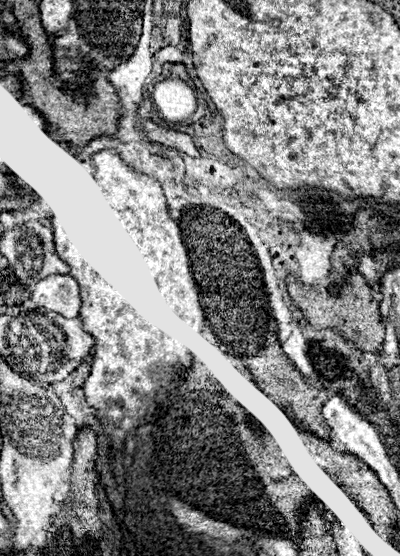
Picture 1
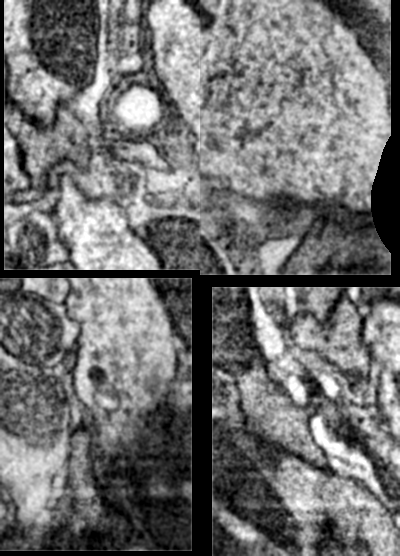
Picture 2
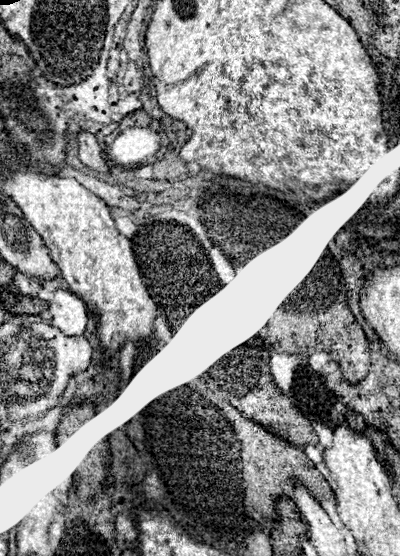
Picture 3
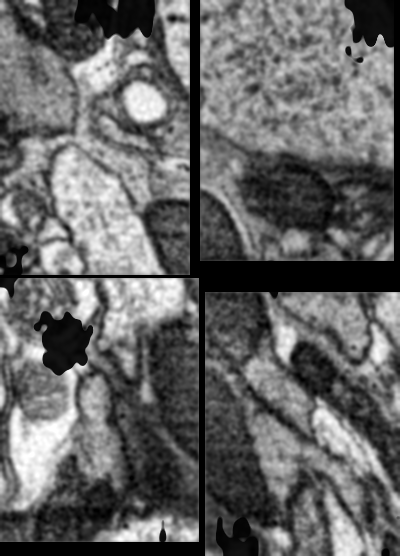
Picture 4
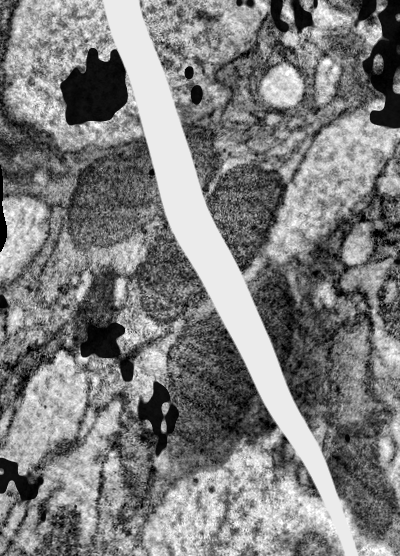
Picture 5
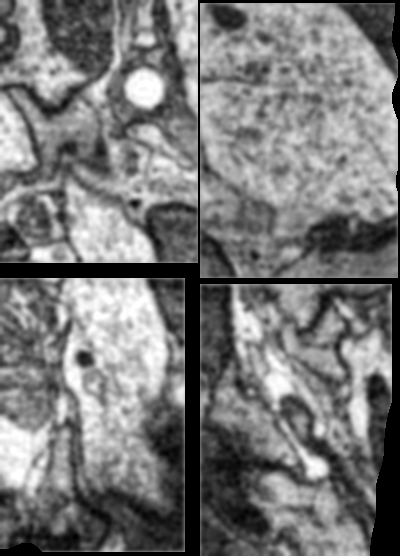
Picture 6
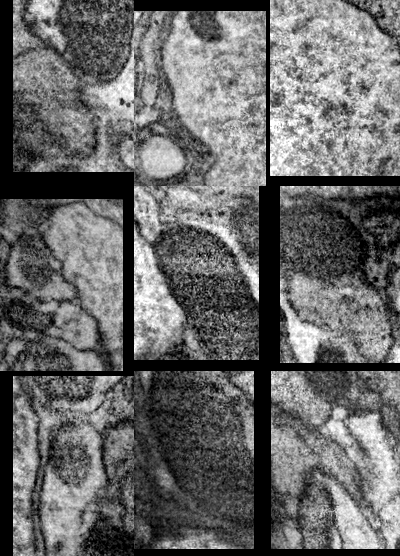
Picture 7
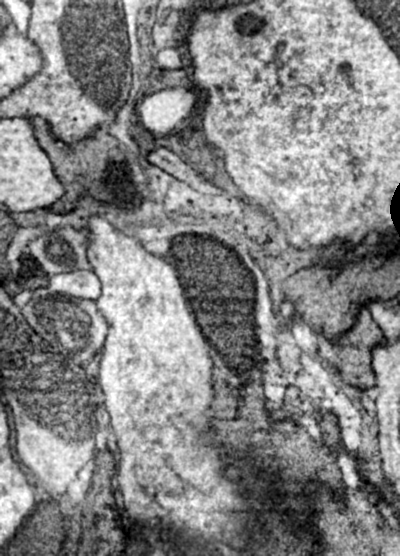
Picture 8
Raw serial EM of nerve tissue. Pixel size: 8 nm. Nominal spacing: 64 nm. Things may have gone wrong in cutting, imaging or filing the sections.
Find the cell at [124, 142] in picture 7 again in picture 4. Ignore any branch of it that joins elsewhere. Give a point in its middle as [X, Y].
[107, 126]

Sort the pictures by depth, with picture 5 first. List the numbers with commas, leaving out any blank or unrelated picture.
5, 3, 7, 4, 1, 2, 6, 8

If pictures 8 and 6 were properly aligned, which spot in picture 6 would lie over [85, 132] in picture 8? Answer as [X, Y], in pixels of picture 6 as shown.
[68, 106]

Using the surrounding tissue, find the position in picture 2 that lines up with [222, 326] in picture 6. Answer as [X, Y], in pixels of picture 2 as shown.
[244, 335]

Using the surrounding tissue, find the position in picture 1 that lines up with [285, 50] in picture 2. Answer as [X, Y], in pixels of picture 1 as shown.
[328, 50]

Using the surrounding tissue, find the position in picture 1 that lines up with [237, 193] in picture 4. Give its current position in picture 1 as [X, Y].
[256, 212]

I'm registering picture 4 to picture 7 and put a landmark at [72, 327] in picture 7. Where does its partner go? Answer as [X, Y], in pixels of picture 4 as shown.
[61, 266]

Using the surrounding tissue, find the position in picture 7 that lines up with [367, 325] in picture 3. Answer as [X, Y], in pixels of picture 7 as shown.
[393, 298]

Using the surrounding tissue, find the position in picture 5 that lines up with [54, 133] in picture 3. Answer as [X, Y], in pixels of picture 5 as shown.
[356, 72]

